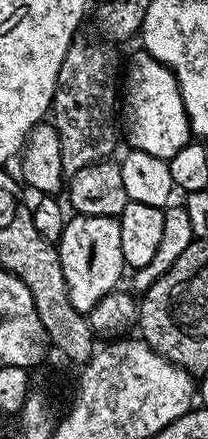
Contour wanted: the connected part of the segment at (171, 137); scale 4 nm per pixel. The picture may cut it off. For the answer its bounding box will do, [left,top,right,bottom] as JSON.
[120,52,192,159]

